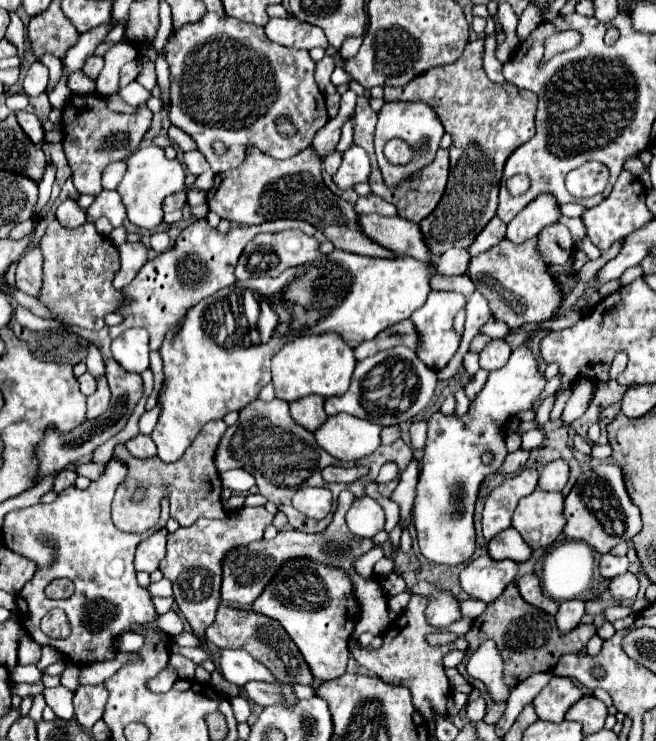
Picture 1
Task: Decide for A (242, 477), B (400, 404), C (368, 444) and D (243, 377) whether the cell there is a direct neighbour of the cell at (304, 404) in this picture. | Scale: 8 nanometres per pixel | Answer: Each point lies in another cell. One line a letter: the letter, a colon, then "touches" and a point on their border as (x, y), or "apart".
A: apart
B: touches (324, 409)
C: touches (321, 424)
D: apart

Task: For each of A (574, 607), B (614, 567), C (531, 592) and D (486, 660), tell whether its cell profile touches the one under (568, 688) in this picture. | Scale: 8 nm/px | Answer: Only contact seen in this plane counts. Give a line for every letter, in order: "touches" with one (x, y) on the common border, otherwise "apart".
A: apart
B: apart
C: apart
D: apart

